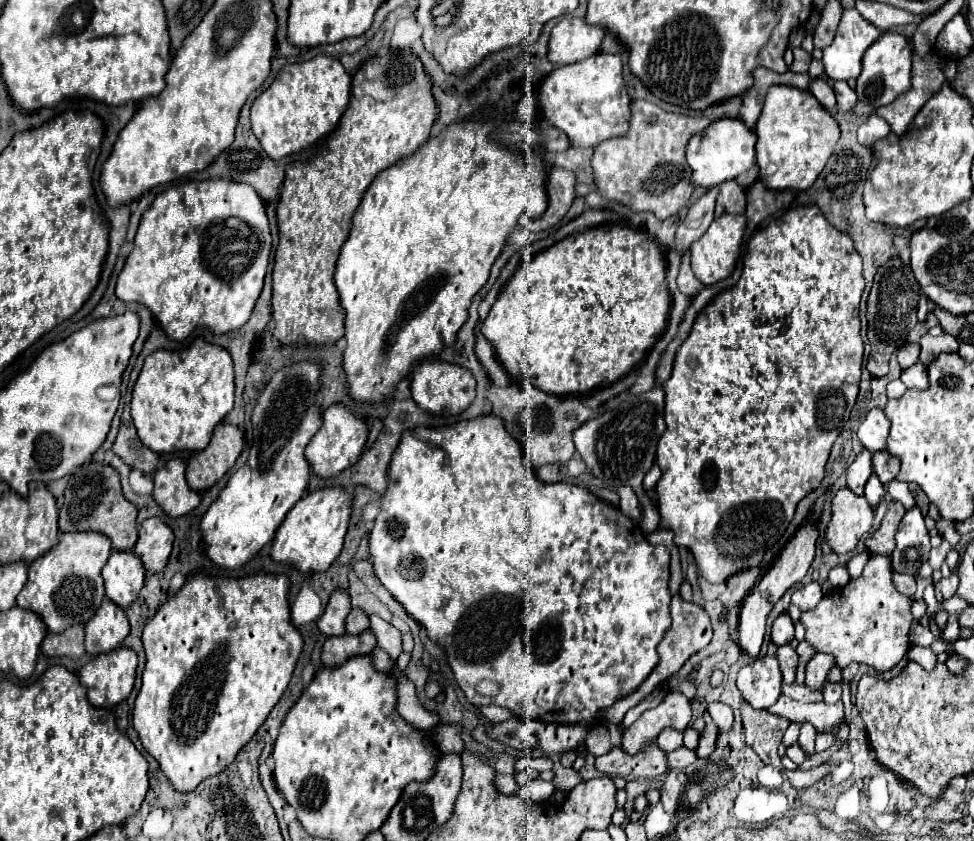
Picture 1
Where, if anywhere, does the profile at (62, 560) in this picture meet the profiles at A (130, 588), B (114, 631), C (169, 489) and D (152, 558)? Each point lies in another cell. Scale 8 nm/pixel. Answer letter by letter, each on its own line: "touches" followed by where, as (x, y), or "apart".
A: touches (102, 576)
B: touches (95, 612)
C: apart
D: apart

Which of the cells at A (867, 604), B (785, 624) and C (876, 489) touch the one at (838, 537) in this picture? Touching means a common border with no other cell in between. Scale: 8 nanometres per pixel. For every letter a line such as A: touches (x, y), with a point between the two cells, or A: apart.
A: apart
B: apart
C: touches (867, 502)

